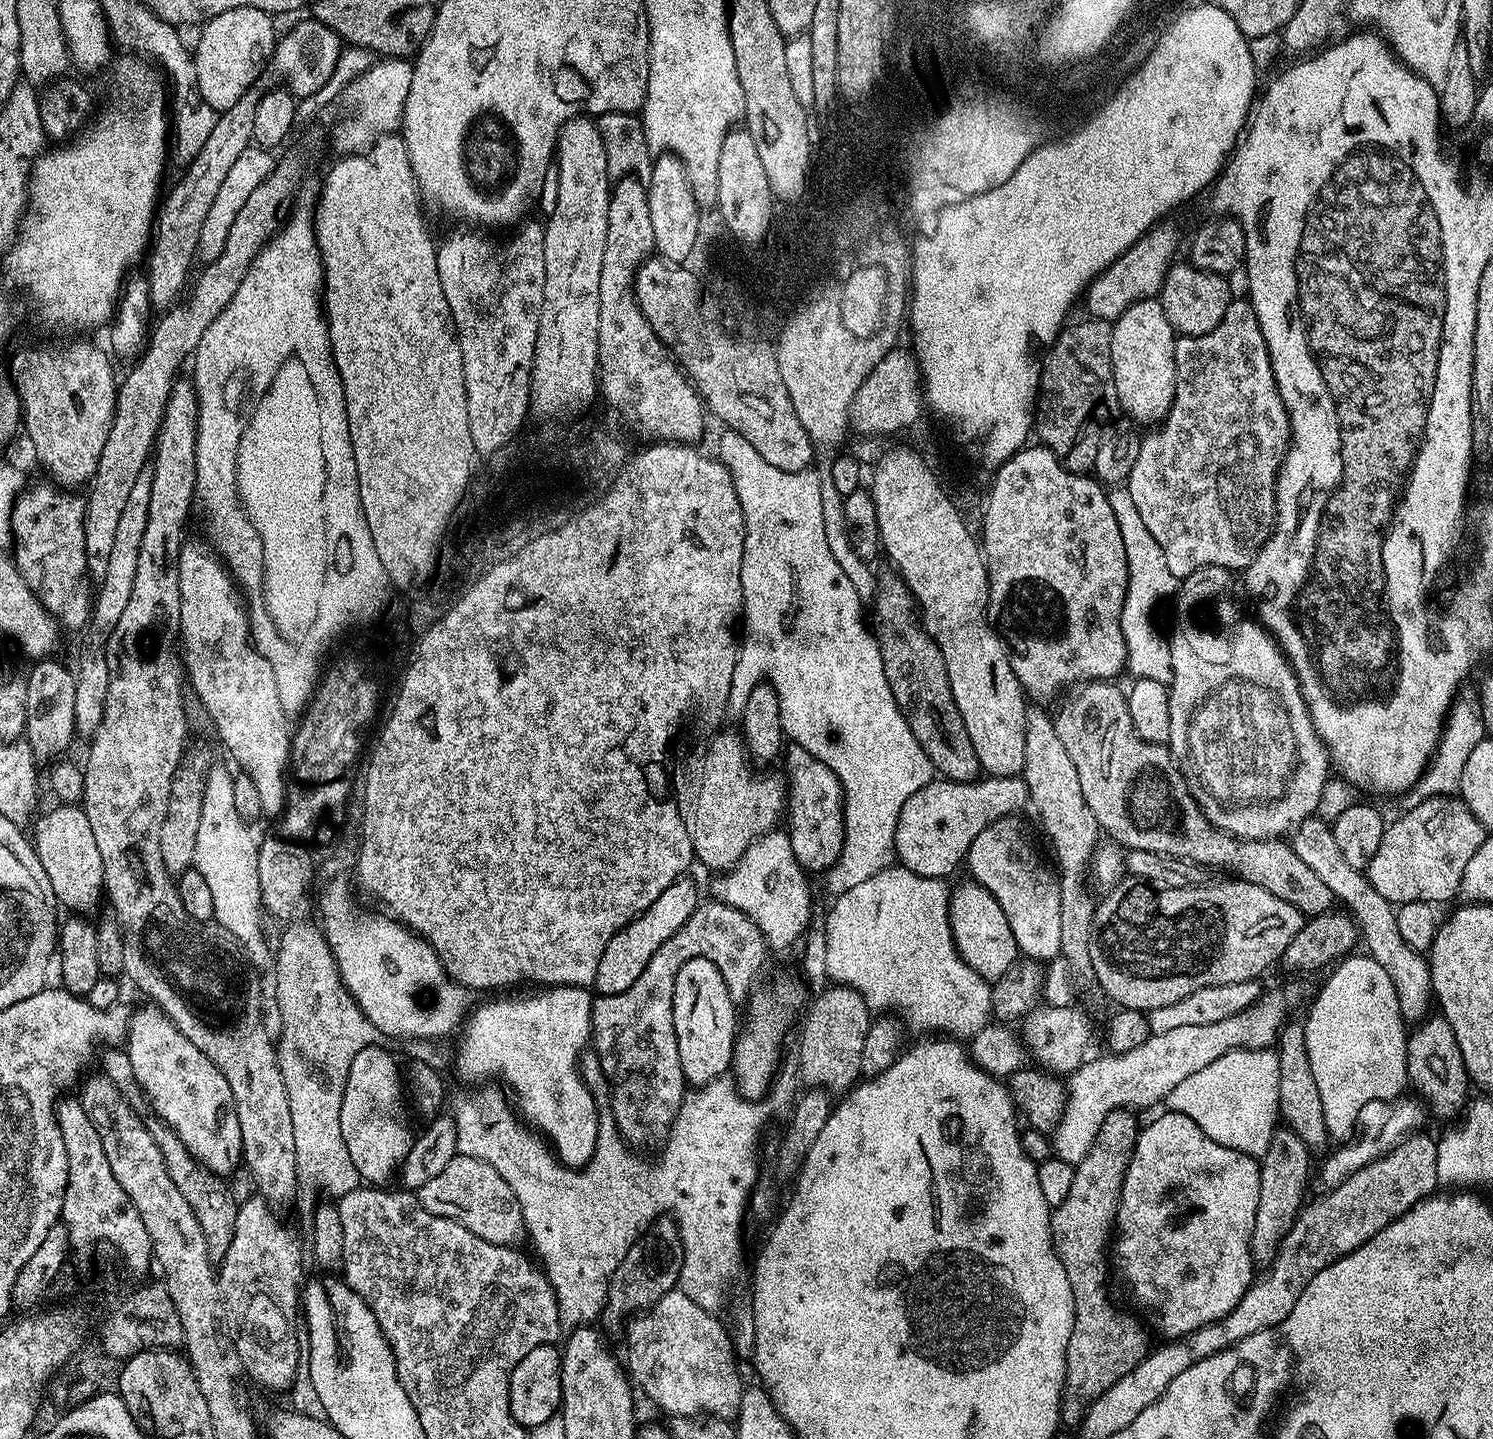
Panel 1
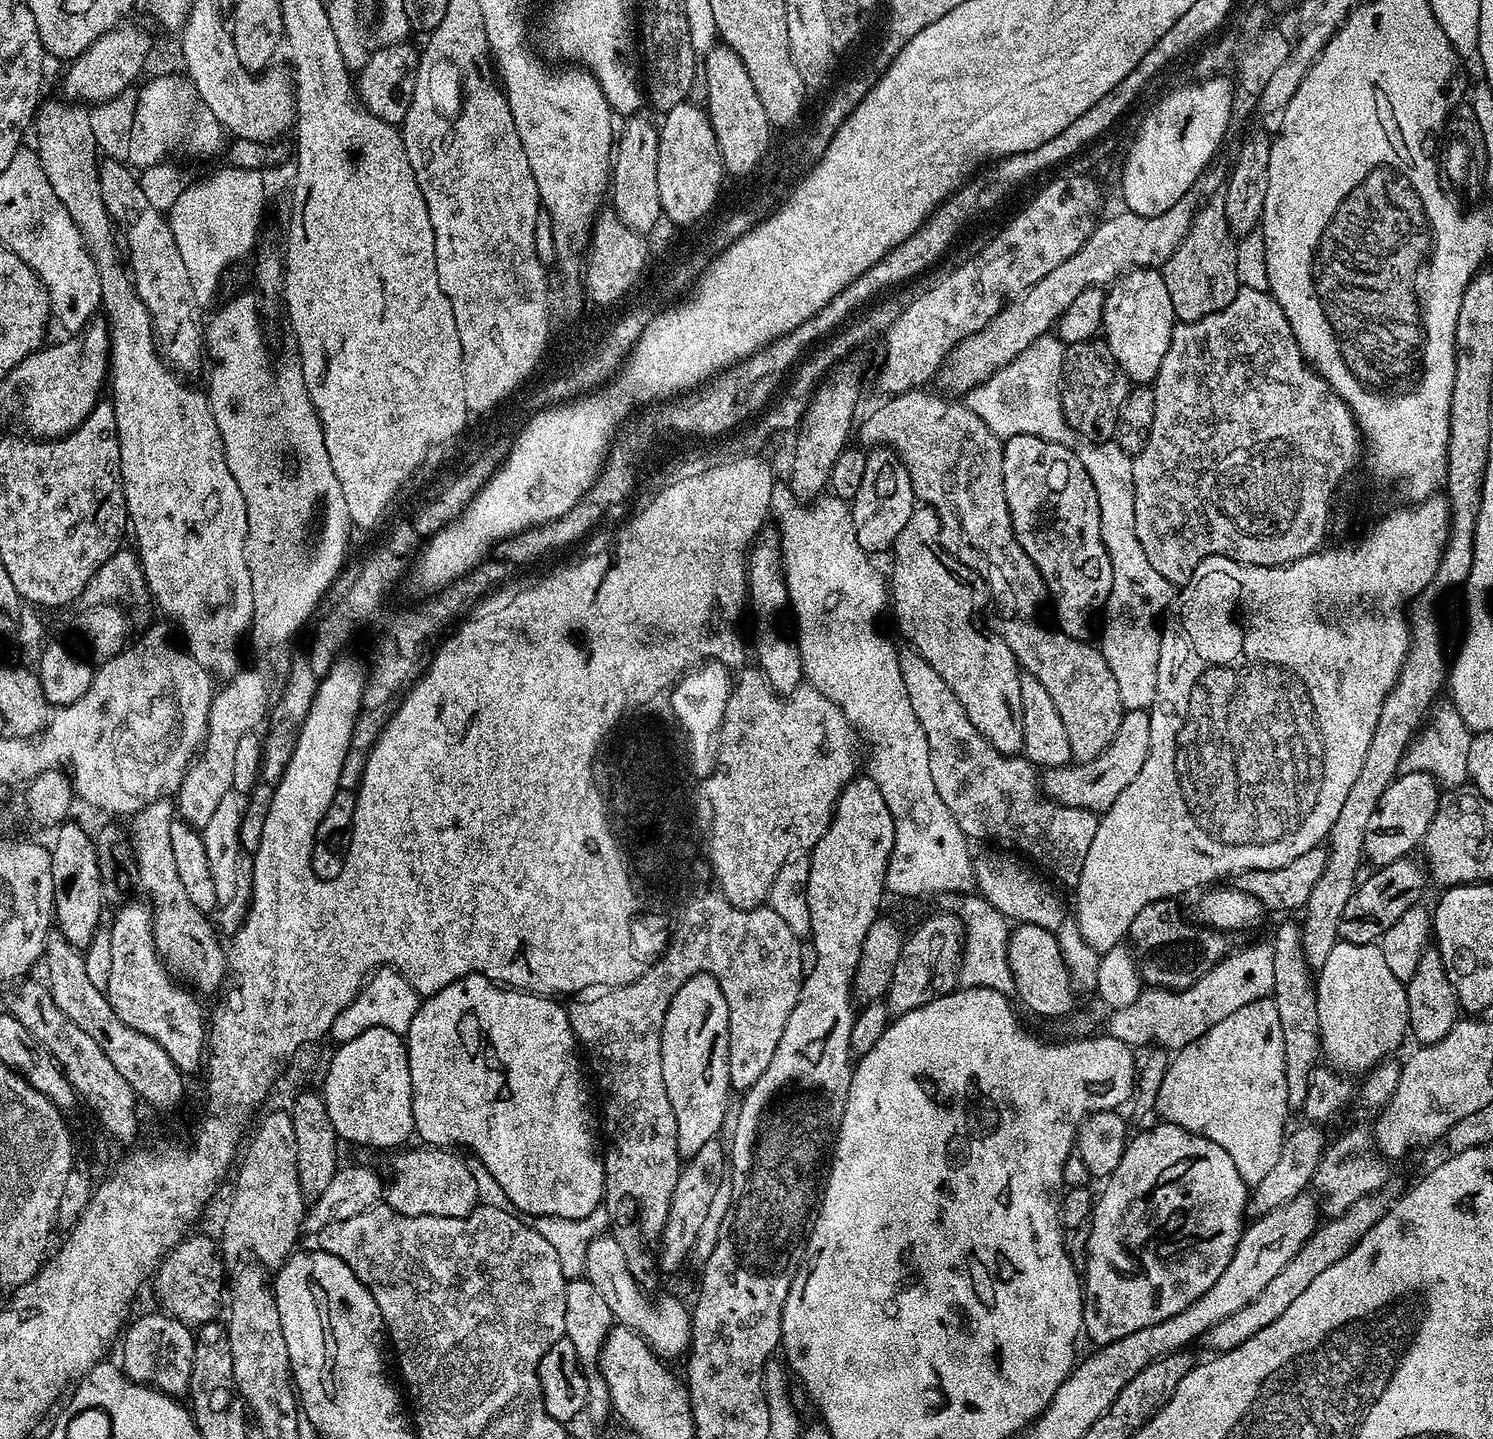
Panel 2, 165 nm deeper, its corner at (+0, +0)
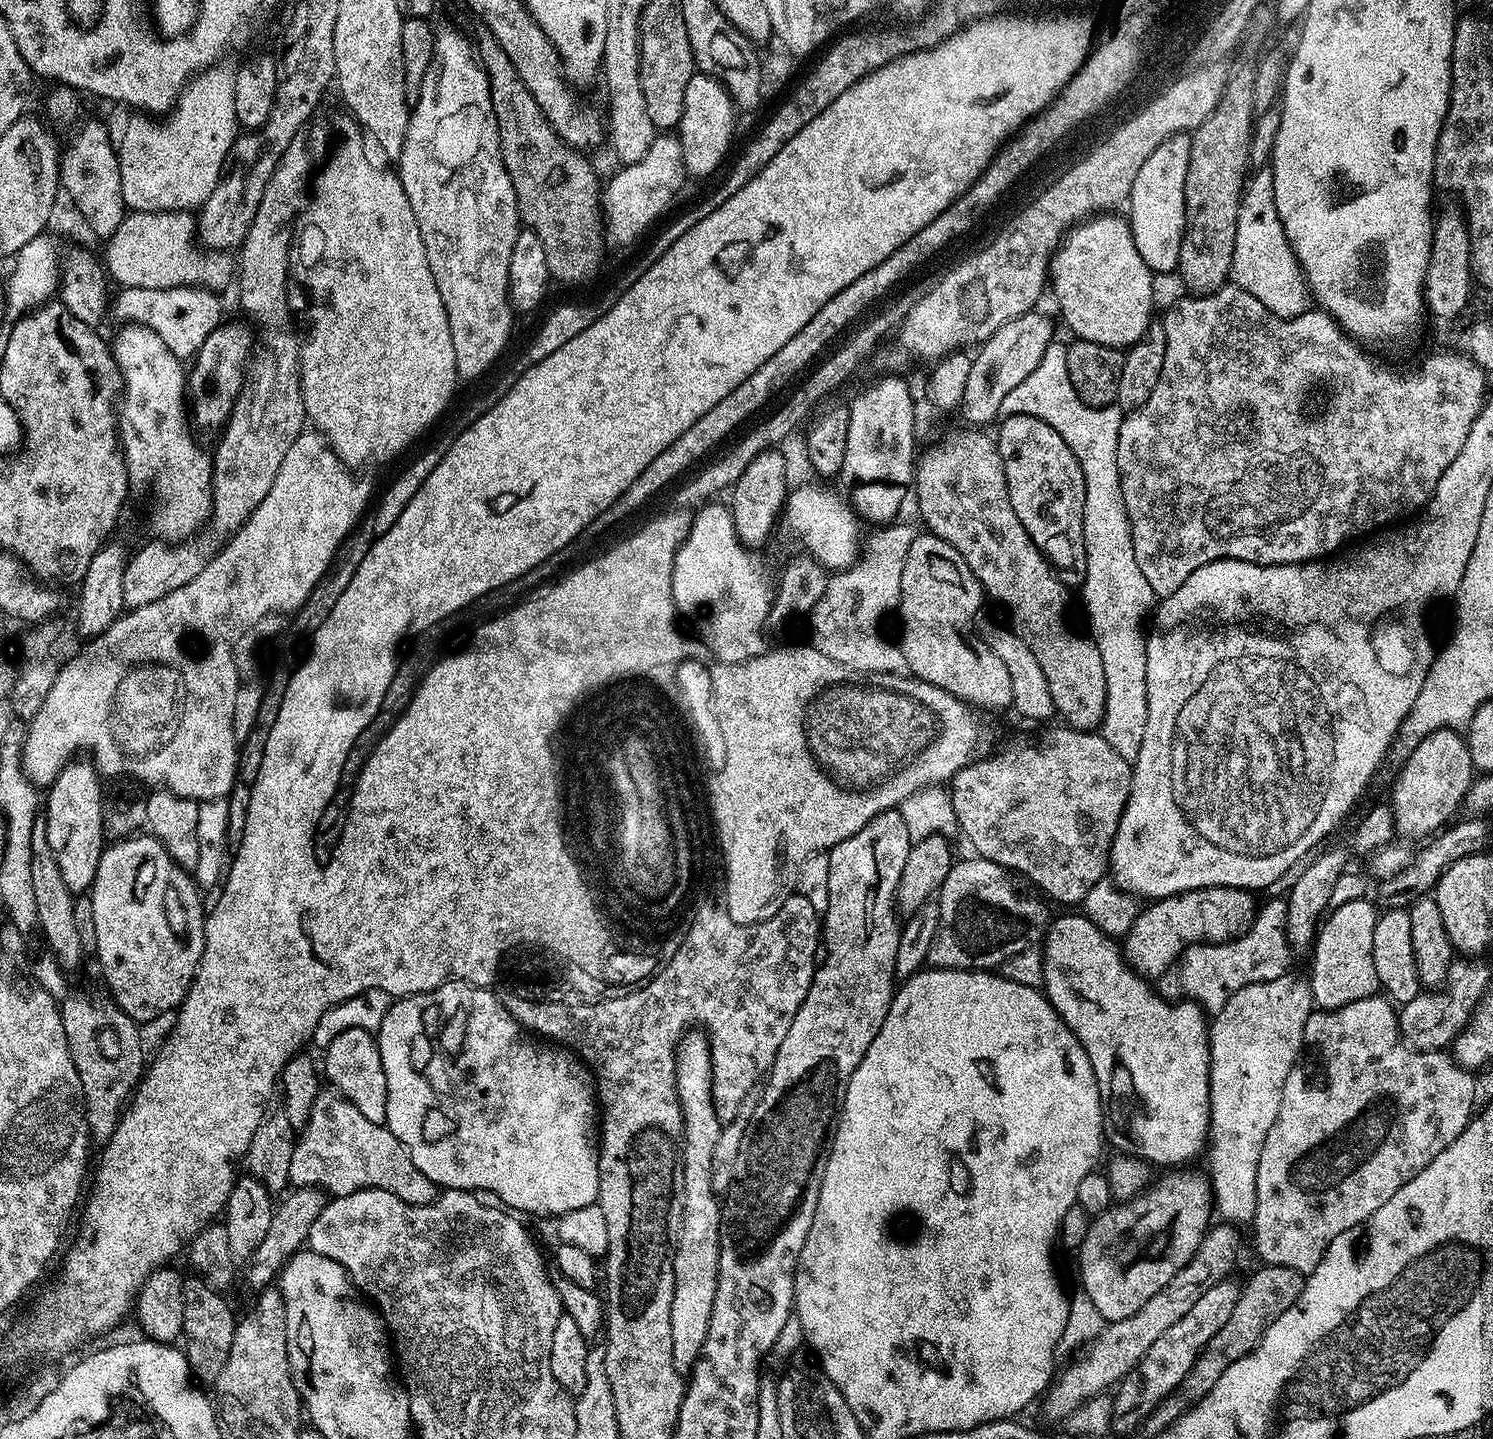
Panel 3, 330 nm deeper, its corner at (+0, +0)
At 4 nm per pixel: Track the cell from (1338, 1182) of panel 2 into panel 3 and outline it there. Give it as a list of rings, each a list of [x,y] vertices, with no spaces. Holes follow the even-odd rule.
[[[1384,994],[1358,998],[1341,1008],[1326,1008],[1314,1010],[1306,1018],[1304,1023],[1304,1050],[1296,1065],[1286,1074],[1286,1082],[1282,1086],[1282,1102],[1278,1106],[1278,1118],[1274,1118],[1274,1126],[1270,1126],[1270,1134],[1266,1134],[1266,1142],[1262,1142],[1262,1154],[1258,1158],[1258,1190],[1256,1191],[1256,1209],[1250,1221],[1252,1228],[1252,1244],[1256,1252],[1261,1256],[1264,1264],[1274,1266],[1290,1266],[1290,1270],[1298,1270],[1301,1274],[1313,1272],[1322,1262],[1324,1252],[1338,1238],[1338,1234],[1346,1234],[1354,1226],[1366,1222],[1374,1210],[1379,1210],[1385,1202],[1390,1202],[1410,1178],[1414,1178],[1462,1130],[1468,1125],[1474,1115],[1476,1103],[1474,1102],[1474,1082],[1476,1076],[1469,1069],[1466,1069],[1456,1061],[1456,1057],[1447,1051],[1420,1052],[1411,1048],[1408,1041],[1400,1032],[1400,1017],[1392,1000]]]

